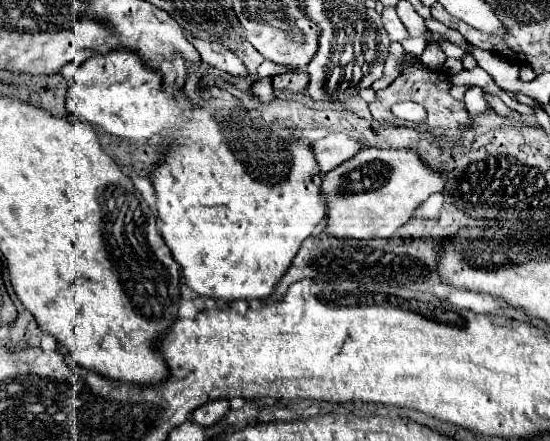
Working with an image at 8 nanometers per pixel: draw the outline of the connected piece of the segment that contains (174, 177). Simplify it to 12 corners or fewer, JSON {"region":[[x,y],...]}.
{"region":[[132,52],[94,56],[70,114],[171,130],[151,172],[198,296],[268,300],[326,216],[318,164],[268,110],[192,117]]}

